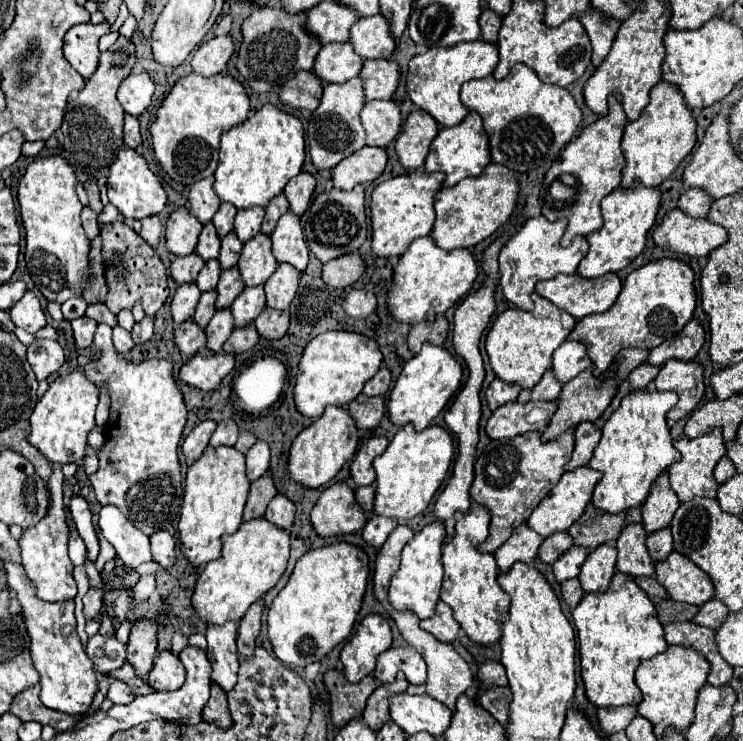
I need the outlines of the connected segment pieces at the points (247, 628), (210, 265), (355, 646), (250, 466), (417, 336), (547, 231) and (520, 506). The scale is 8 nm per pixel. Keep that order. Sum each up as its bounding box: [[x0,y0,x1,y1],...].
[[238,599,264,657],[196,259,222,291],[340,613,392,683],[246,441,270,481],[408,315,448,353],[498,215,588,309],[470,427,576,553]]

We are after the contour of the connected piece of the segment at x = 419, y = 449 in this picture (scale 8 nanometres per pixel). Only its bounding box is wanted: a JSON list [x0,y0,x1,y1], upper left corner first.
[374,423,454,521]

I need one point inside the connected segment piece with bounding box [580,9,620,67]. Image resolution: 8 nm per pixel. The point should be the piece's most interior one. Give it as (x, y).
(602, 30)

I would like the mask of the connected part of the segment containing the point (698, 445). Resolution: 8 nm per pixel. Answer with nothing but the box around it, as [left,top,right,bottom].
[668,429,726,501]

